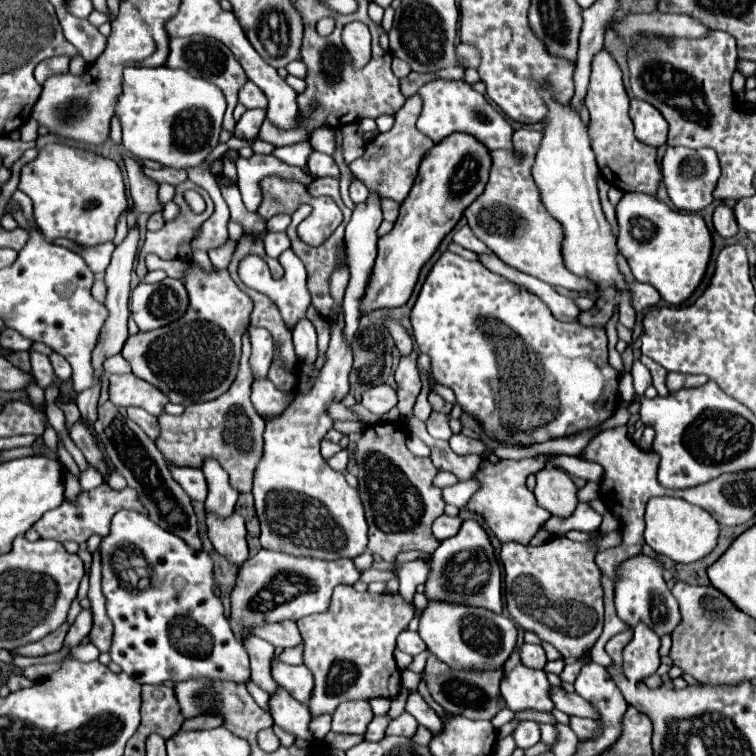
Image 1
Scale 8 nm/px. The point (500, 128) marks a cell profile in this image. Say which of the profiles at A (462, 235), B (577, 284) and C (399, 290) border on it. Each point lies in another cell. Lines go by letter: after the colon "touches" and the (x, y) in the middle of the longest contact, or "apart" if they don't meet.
A: apart
B: touches (506, 148)
C: touches (468, 134)

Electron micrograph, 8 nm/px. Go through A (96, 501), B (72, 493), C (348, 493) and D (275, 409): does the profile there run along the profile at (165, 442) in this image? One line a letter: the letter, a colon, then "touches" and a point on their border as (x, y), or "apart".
A: apart
B: apart
C: touches (260, 457)
D: touches (251, 400)

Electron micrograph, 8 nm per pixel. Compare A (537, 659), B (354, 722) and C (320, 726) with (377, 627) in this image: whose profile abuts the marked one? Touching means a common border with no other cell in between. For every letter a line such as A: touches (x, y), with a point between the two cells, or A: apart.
A: apart
B: touches (348, 701)
C: touches (321, 713)

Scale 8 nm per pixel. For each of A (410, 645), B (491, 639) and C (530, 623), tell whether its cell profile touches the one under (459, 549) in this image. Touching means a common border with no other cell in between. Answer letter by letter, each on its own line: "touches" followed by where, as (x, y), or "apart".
A: apart
B: touches (467, 605)
C: touches (503, 603)

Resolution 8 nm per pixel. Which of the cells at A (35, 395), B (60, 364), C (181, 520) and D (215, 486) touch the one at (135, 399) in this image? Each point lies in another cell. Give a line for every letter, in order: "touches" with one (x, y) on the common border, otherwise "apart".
A: apart
B: apart
C: touches (117, 405)
D: apart

